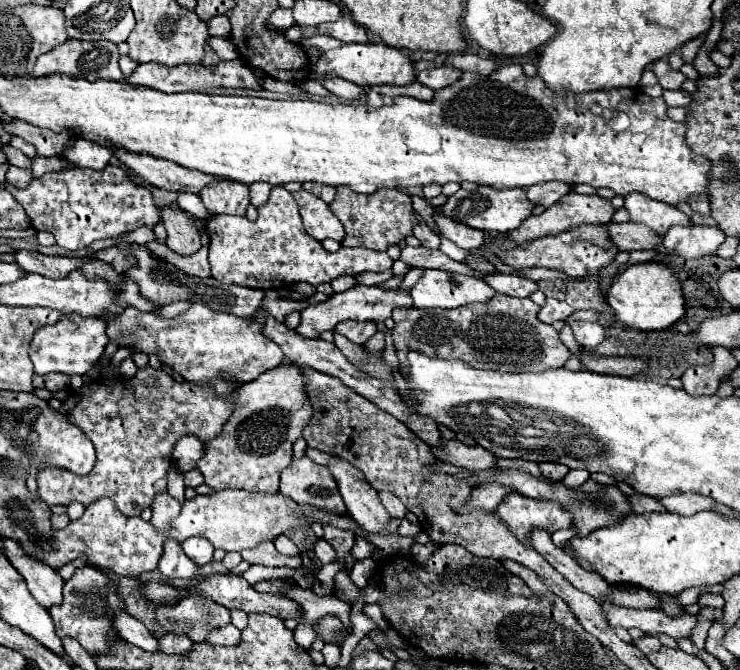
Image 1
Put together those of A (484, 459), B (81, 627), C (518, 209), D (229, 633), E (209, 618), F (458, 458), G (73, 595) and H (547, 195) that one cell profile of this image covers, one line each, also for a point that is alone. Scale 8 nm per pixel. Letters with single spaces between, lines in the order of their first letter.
A F
B G
C
D
E
H

